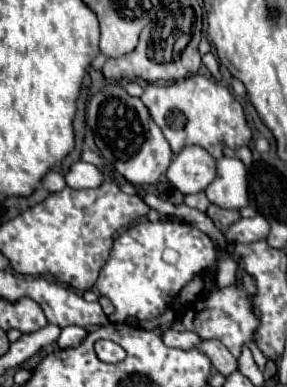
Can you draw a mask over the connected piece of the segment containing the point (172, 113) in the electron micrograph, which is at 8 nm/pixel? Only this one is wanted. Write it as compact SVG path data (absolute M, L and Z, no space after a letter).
M195 74L177 80L175 84L147 84L141 100L149 108L155 124L169 140L173 154L177 154L185 146L197 144L205 148L215 160L219 160L223 156L223 146L241 148L251 140L251 130L243 116L241 104L223 84L207 76Z

